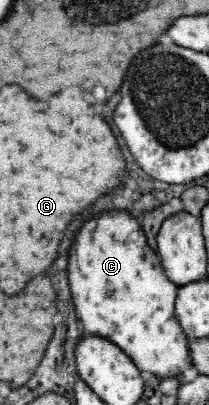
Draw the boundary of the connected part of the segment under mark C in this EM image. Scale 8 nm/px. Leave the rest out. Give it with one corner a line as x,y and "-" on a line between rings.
114,213
86,223
70,253
69,286
77,316
85,331
111,341
145,376
153,375
164,381
178,377
193,367
190,341
175,312
179,287
167,278
156,250
148,246
145,236
130,215

